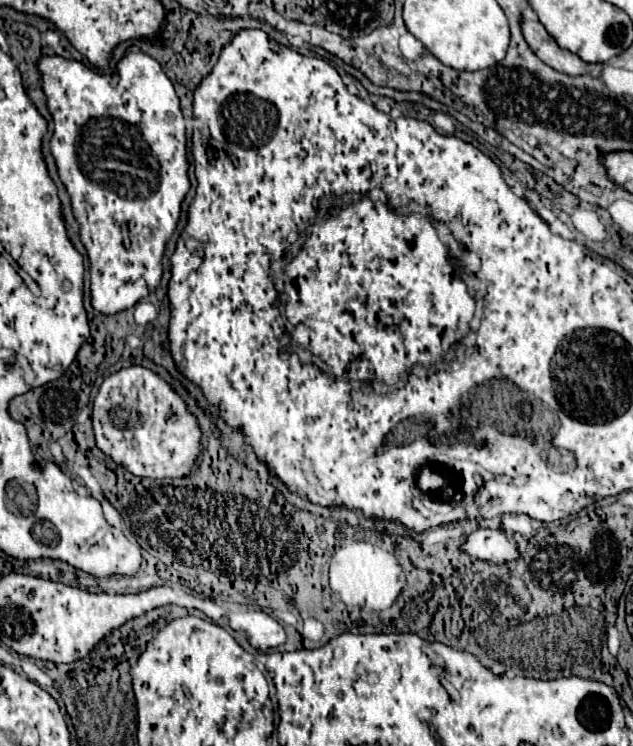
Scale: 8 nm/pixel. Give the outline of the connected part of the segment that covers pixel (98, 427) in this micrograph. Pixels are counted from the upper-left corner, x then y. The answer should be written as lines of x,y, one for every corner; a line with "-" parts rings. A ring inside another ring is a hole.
130,366
122,368
114,374
110,374
96,398
94,398
94,434
98,448
110,456
116,464
124,466
134,476
146,476
146,478
180,478
194,470
194,460
200,452
200,430
196,426
194,416
186,410
184,400
154,372
142,366

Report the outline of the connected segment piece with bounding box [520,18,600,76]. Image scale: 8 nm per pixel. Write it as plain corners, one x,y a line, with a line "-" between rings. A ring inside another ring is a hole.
524,18
520,24
522,24
524,40
532,48
532,52
536,52
536,56
540,56
540,60
544,60
544,64
548,64
550,68
554,68
558,72
570,74
570,76
578,76
578,74
598,76
600,64
586,64
576,54
562,50
538,20

